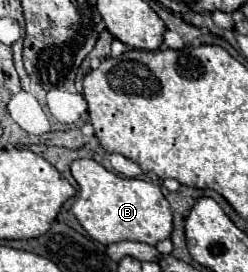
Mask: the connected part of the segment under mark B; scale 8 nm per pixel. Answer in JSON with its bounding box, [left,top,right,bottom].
[71,159,171,245]

